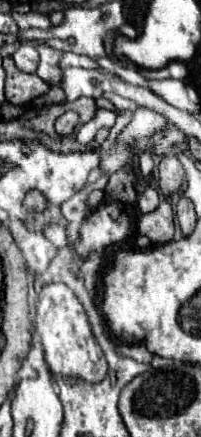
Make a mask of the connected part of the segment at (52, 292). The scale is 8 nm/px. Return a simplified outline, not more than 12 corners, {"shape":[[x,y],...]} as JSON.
{"shape":[[68,286],[38,294],[34,326],[52,374],[96,384],[106,358]]}

